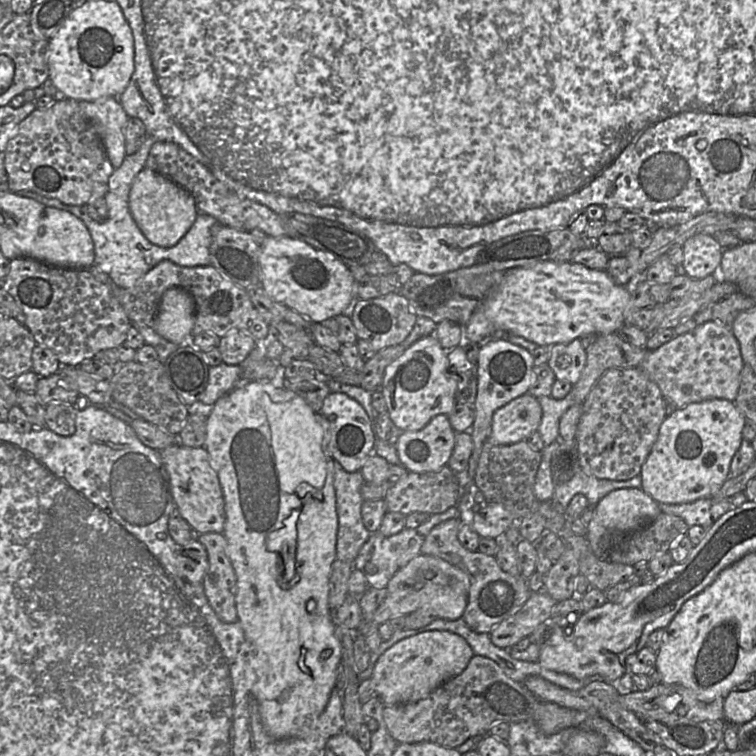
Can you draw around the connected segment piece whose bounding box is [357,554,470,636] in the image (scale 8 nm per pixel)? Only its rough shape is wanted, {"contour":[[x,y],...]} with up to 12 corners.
{"contour":[[419,554],[390,579],[358,634],[417,610],[457,620],[469,577]]}

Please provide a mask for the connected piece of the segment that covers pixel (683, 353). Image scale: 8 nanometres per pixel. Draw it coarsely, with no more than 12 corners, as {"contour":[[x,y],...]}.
{"contour":[[708,321],[649,351],[640,368],[683,408],[734,401],[732,329]]}

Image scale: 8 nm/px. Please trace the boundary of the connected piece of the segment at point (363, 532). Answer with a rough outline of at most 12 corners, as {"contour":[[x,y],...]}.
{"contour":[[334,460],[336,559],[352,564],[371,535],[360,471]]}

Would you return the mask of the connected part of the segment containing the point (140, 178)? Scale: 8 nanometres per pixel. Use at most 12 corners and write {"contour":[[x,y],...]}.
{"contour":[[152,169],[129,210],[146,239],[176,245],[199,213],[188,190]]}

